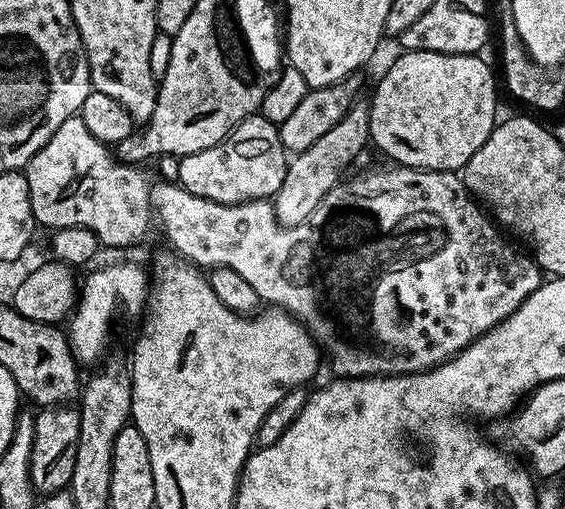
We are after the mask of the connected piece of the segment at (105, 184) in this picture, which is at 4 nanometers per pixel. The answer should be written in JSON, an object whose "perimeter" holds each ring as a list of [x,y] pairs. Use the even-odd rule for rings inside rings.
{"perimeter":[[[77,116],[64,120],[64,124],[60,124],[60,128],[52,132],[48,144],[44,144],[44,148],[40,148],[30,158],[30,163],[24,167],[24,173],[28,180],[28,196],[32,196],[34,220],[39,227],[50,226],[51,231],[56,231],[75,226],[95,234],[103,247],[134,246],[149,232],[150,221],[155,214],[162,225],[163,236],[170,241],[169,249],[173,253],[193,262],[199,268],[232,268],[232,272],[244,276],[244,280],[252,284],[252,289],[258,293],[263,303],[284,310],[298,319],[318,343],[325,361],[326,358],[330,361],[331,375],[339,378],[379,378],[382,374],[418,374],[421,370],[430,370],[433,366],[447,362],[449,358],[455,358],[460,351],[468,348],[468,344],[472,344],[477,338],[483,338],[496,324],[512,316],[512,312],[516,312],[516,308],[520,308],[520,304],[524,304],[524,300],[528,300],[528,296],[532,296],[532,292],[536,292],[536,288],[544,281],[544,272],[533,257],[525,249],[517,250],[509,242],[511,239],[495,225],[491,215],[479,205],[457,173],[449,170],[416,170],[413,166],[397,164],[391,167],[391,170],[370,170],[367,174],[339,181],[337,186],[330,189],[328,196],[324,196],[324,200],[316,204],[308,221],[301,222],[299,226],[281,226],[274,215],[273,201],[270,200],[237,202],[229,206],[192,196],[192,192],[173,182],[158,180],[153,186],[141,165],[118,161],[113,149],[105,142],[96,140],[96,136],[88,132],[84,120]]]}

